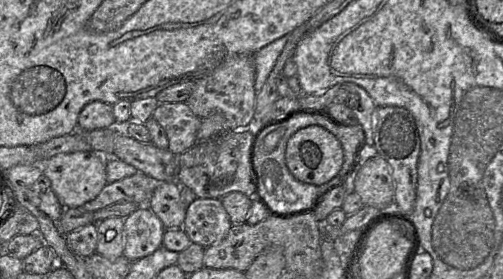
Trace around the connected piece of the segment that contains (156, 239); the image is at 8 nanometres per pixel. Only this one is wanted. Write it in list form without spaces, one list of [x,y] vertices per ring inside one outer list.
[[[139,207],[124,219],[123,256],[130,262],[154,253],[163,245],[166,228],[148,207]]]

